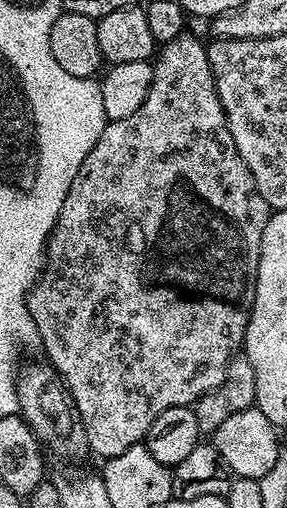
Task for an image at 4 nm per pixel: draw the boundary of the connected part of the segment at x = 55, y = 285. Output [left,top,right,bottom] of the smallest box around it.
[28,33,269,461]

